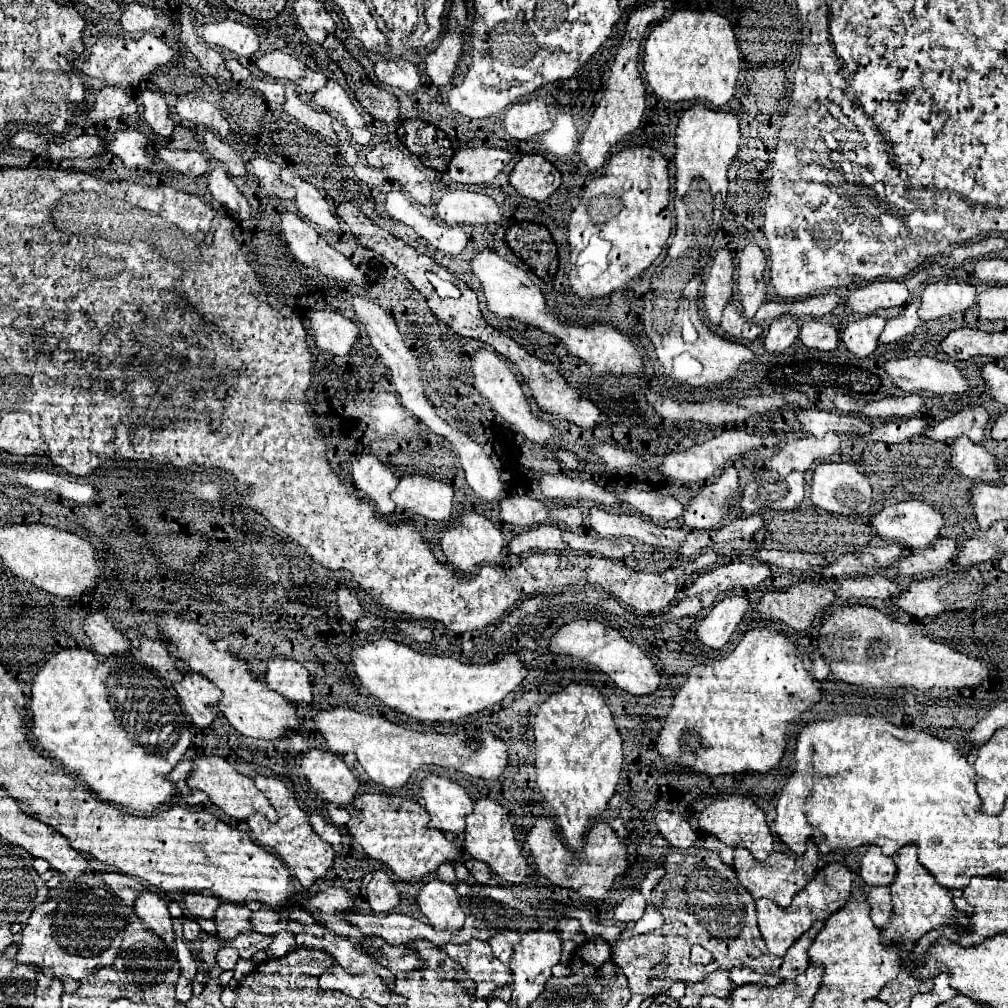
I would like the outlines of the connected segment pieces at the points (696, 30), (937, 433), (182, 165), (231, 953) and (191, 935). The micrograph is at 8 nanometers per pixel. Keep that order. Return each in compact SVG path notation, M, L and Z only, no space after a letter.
M676 10L666 22L652 28L644 44L644 72L654 94L666 102L704 98L724 106L734 96L740 56L732 26L712 10Z
M976 406L952 414L950 418L930 428L926 434L942 442L954 442L960 436L968 436L974 444L982 444L988 434L988 428L990 428L990 414L982 406Z
M160 148L158 160L162 160L170 168L174 168L186 176L202 176L204 172L208 172L208 160L200 152L194 152L194 150Z
M222 946L218 950L218 956L216 956L216 962L222 970L234 970L236 962L238 962L238 950L234 946Z
M186 918L186 920L184 920L184 928L182 928L182 932L184 932L184 938L186 938L186 940L196 940L196 938L200 936L200 926L198 926L196 920Z

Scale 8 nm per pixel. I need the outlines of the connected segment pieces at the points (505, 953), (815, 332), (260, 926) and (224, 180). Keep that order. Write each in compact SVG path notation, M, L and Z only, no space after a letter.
M496 934L494 938L490 938L490 946L492 946L492 952L494 952L494 956L496 956L498 960L502 960L504 964L510 962L514 946L506 940L504 934Z
M808 320L800 326L800 342L808 348L816 348L816 350L834 350L838 346L838 332L834 326L826 324L826 322L816 322L816 320Z
M263 907L252 913L252 926L256 932L276 934L280 930L288 930L288 920L286 920L283 913L274 912Z
M216 166L208 174L208 190L214 196L214 200L218 200L220 204L228 206L230 210L236 210L240 220L248 220L250 218L250 204L240 194L236 184L228 178L228 174L226 174L226 170L222 166Z

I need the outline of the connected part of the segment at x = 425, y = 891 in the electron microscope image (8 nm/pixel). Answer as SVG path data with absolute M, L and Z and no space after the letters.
M430 880L420 888L416 902L436 930L456 932L458 928L462 928L464 912L458 904L460 896L456 894L454 886L440 880Z

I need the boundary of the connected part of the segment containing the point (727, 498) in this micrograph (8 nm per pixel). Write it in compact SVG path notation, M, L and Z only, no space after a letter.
M734 466L726 468L718 480L714 480L706 490L702 490L692 502L684 508L684 522L690 528L708 530L722 524L730 514L734 494L740 492L740 478Z

